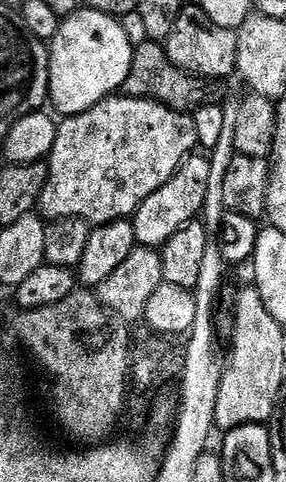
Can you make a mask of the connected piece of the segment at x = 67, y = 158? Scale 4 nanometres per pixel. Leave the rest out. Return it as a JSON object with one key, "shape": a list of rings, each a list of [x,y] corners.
{"shape":[[[114,95],[74,117],[65,117],[58,124],[55,147],[47,158],[49,178],[55,183],[83,181],[83,201],[87,201],[85,213],[89,215],[90,226],[132,218],[145,200],[176,176],[181,166],[198,148],[197,128],[193,117],[185,113],[188,112],[178,111],[156,99]]]}

